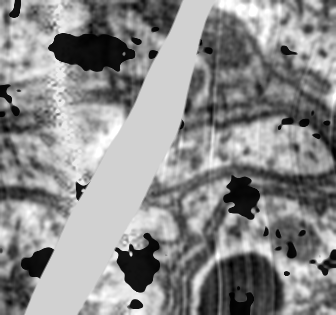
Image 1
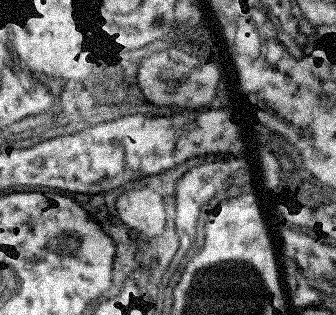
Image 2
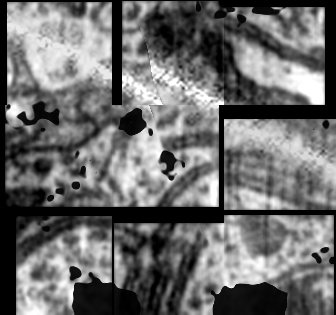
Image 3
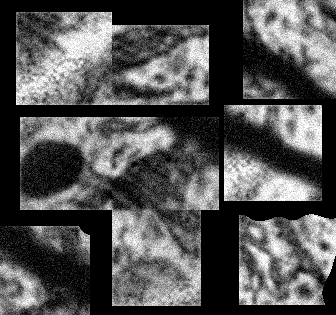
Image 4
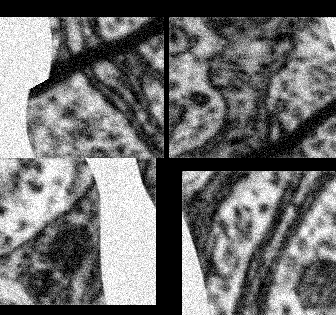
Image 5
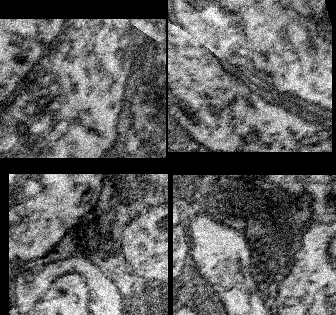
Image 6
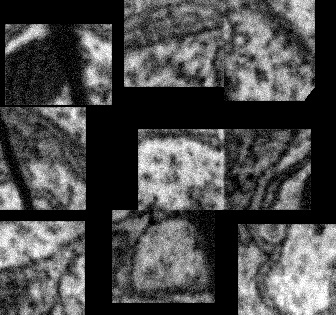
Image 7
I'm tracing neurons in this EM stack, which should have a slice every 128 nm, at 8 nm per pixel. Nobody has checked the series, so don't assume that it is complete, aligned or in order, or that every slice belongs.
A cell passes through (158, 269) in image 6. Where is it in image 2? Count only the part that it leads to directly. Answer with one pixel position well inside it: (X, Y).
(173, 80)

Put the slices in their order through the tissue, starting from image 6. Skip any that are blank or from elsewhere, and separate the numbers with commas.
6, 4, 7, 2, 1, 5, 3

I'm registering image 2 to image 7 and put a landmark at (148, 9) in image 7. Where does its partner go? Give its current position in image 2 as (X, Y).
(26, 122)

